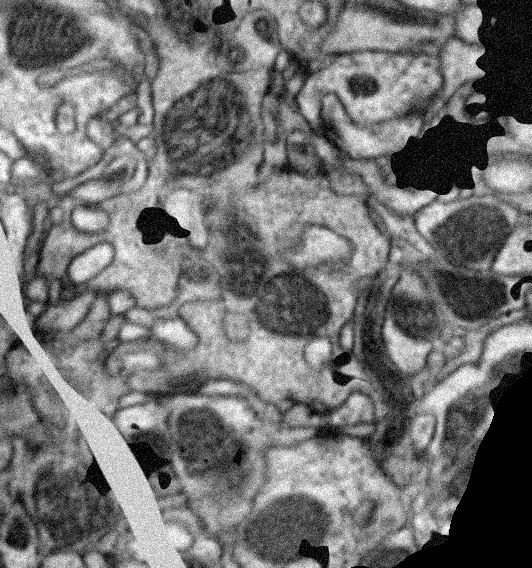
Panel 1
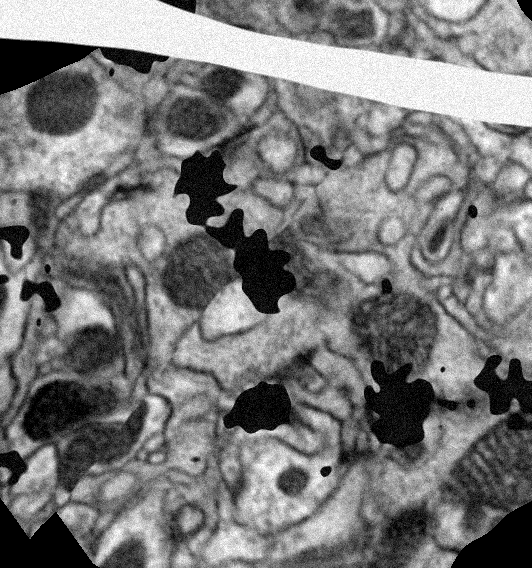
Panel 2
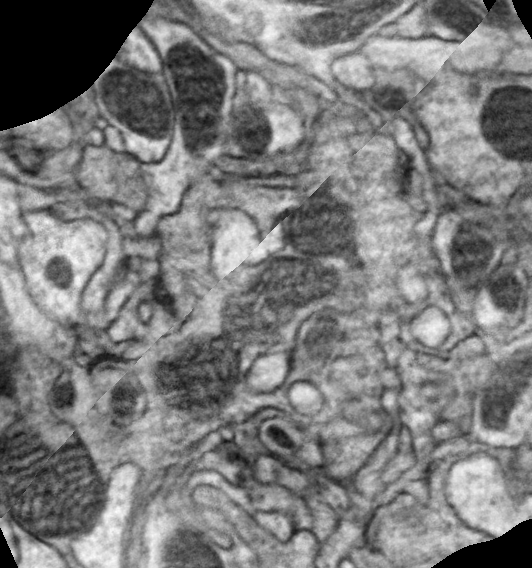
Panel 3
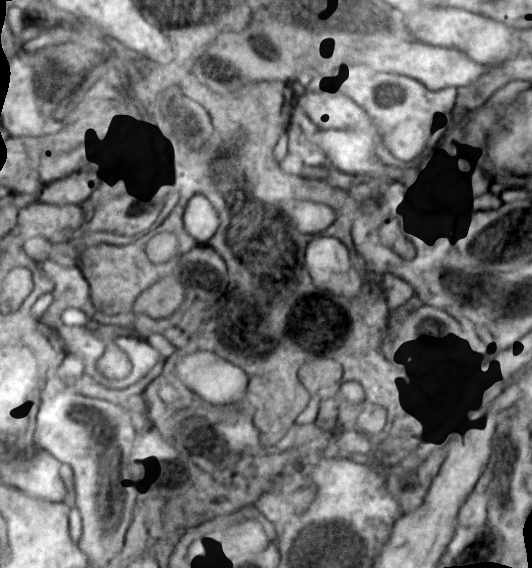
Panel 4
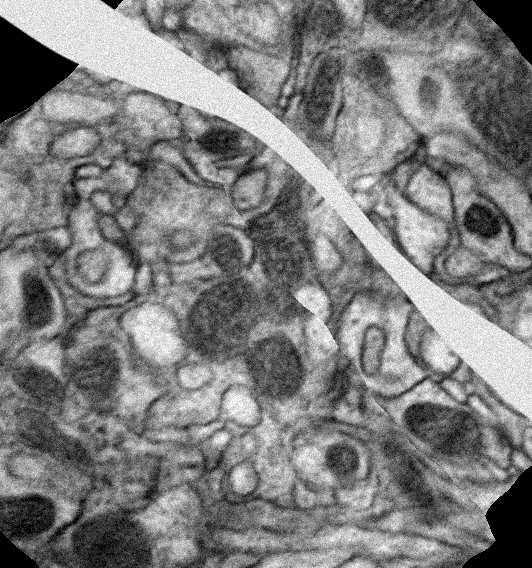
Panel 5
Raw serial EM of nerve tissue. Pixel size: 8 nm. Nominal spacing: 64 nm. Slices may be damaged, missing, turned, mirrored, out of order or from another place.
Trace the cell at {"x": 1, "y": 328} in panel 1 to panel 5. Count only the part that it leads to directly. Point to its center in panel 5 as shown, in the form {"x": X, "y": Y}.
{"x": 21, "y": 305}

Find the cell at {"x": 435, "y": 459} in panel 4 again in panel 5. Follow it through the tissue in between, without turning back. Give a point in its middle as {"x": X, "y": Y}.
{"x": 237, "y": 562}

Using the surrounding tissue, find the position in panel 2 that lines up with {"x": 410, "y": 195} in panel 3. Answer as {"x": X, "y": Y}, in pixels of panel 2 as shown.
{"x": 154, "y": 183}

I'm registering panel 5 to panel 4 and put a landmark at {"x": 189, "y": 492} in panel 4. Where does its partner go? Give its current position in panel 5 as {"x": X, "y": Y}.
{"x": 51, "y": 417}

